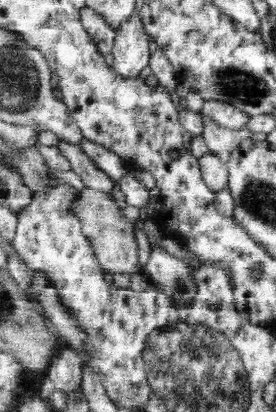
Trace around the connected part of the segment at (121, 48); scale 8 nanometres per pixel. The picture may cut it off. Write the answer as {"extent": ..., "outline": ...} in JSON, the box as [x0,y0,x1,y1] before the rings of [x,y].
{"extent":[112,16,149,77],"outline":[[[136,16],[120,25],[115,29],[112,47],[113,69],[122,77],[138,77],[140,71],[149,65],[149,41],[146,29]]]}

